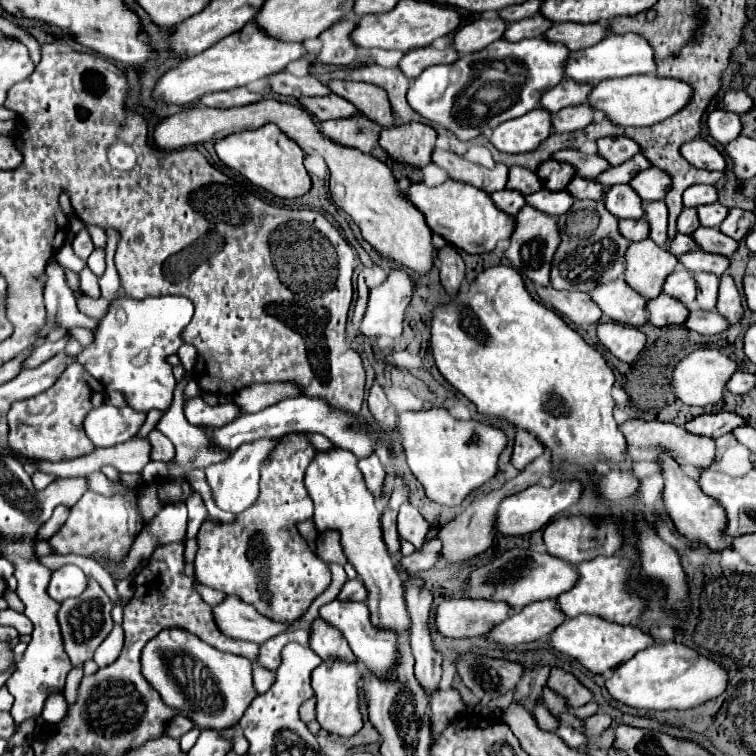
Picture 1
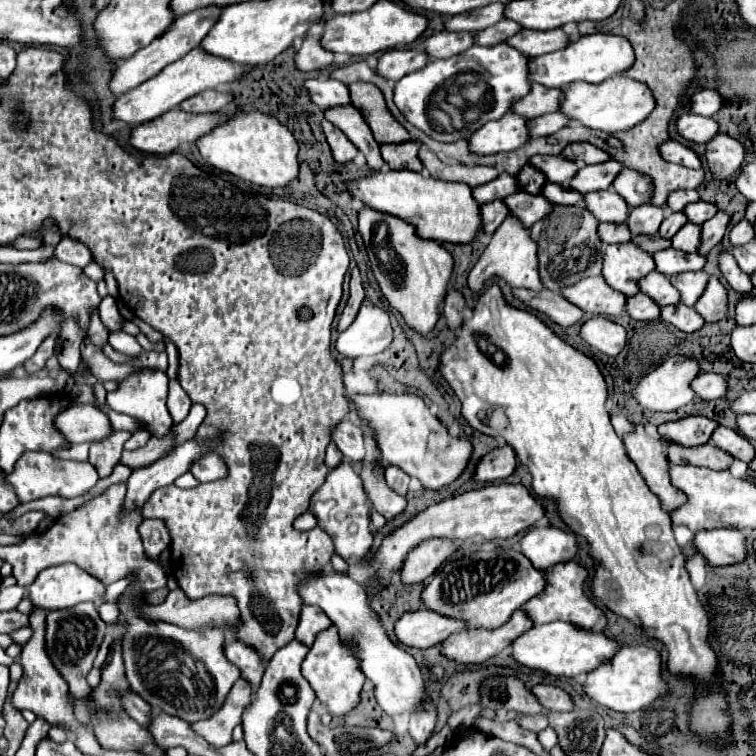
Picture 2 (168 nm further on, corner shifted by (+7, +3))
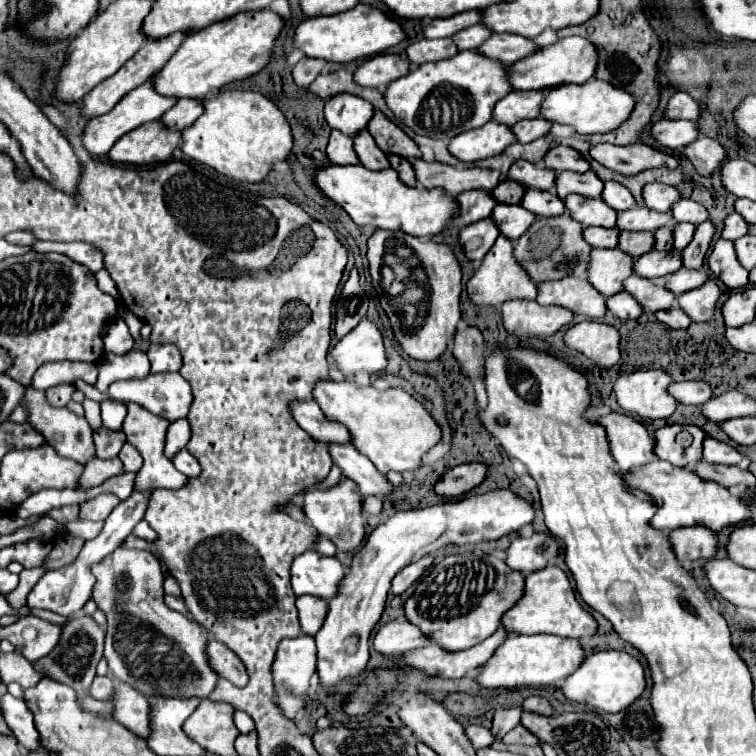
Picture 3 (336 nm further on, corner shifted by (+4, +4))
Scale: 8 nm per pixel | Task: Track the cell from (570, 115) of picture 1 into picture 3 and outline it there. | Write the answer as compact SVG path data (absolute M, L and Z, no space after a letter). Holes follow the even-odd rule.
M539 116L539 118L533 118L533 120L521 120L519 124L511 126L511 130L513 130L517 142L525 144L525 142L533 142L533 140L549 134L551 126L553 124L549 124L549 120L541 120L541 116Z

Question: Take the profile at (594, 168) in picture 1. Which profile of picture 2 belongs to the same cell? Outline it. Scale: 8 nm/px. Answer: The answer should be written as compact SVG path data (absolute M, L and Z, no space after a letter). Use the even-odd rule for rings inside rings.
M530 157L528 161L534 169L542 171L548 183L558 183L558 185L566 185L566 181L570 181L570 177L574 177L574 173L578 171L576 165L570 165L570 161L562 161L562 157Z

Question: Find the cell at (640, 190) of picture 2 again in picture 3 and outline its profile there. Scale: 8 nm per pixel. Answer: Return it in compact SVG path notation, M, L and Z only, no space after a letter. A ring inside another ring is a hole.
M615 180L605 182L603 200L605 200L611 208L615 208L617 212L623 212L623 210L629 210L629 208L635 206L635 200L633 200L633 194L629 192L629 188L625 188L623 184L617 184Z

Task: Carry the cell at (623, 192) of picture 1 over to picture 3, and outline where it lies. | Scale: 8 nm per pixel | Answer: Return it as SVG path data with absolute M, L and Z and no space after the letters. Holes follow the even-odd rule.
M569 194L565 198L565 206L571 210L573 218L583 226L603 226L613 228L617 224L617 212L607 204L601 204L601 198L589 200L585 196Z

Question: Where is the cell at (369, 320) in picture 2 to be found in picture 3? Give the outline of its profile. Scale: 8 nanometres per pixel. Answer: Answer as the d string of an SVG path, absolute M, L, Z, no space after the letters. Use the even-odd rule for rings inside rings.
M361 320L347 336L343 336L331 350L337 366L343 372L367 370L371 374L385 370L387 354L383 346L381 330L369 320Z

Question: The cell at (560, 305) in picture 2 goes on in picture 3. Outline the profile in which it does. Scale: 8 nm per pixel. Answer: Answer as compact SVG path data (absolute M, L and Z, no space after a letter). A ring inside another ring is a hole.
M511 300L501 306L503 324L509 332L529 336L553 336L563 326L575 320L567 308L541 306L535 300Z

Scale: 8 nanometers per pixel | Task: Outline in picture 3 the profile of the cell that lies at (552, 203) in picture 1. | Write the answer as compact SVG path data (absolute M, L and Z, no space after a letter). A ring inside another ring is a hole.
M497 204L493 210L493 220L497 222L501 234L511 240L517 240L533 224L535 218L537 216L533 216L533 212L511 204Z

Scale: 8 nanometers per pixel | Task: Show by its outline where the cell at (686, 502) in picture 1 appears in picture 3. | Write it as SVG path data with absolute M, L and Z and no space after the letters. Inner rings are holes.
M617 412L593 420L605 426L611 454L621 474L657 460L653 452L653 434L639 420Z

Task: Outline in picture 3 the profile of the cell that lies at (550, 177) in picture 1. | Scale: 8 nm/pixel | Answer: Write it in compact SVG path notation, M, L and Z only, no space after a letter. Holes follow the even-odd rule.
M503 180L495 190L493 190L493 198L497 202L507 202L507 204L521 204L523 196L525 196L525 186L517 184L515 180Z

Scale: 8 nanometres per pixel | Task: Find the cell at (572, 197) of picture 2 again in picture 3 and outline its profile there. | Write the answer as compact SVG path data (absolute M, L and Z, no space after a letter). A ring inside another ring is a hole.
M535 188L525 192L521 206L537 216L559 216L565 212L565 202L555 192L537 192Z

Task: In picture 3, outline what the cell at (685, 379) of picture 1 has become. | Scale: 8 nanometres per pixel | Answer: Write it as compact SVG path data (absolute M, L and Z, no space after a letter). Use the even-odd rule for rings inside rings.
M637 370L615 380L615 396L629 414L645 420L669 418L677 408L677 400L667 390L671 382L673 378L667 370Z

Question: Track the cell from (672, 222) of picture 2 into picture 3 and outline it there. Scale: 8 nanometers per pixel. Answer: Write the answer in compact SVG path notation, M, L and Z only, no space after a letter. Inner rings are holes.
M663 226L655 232L655 248L657 250L671 250L673 248L673 228Z

